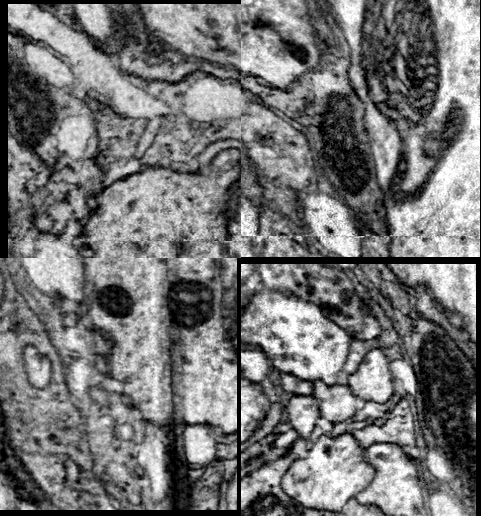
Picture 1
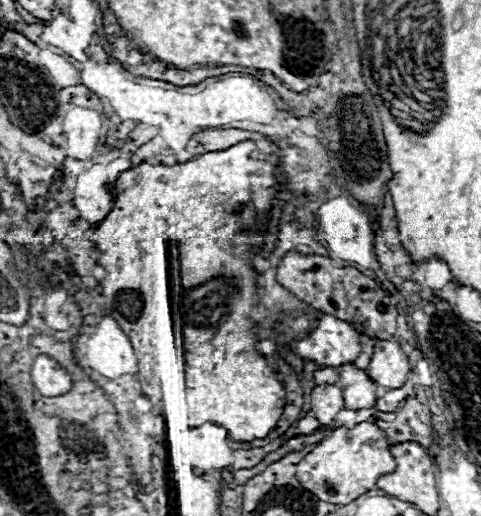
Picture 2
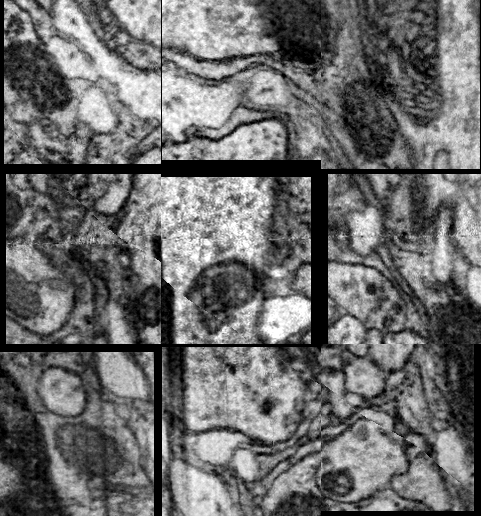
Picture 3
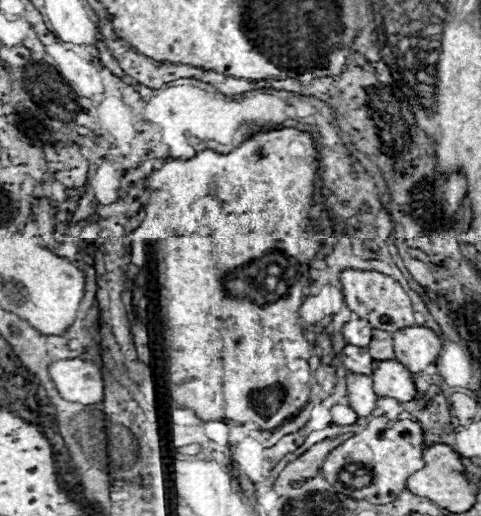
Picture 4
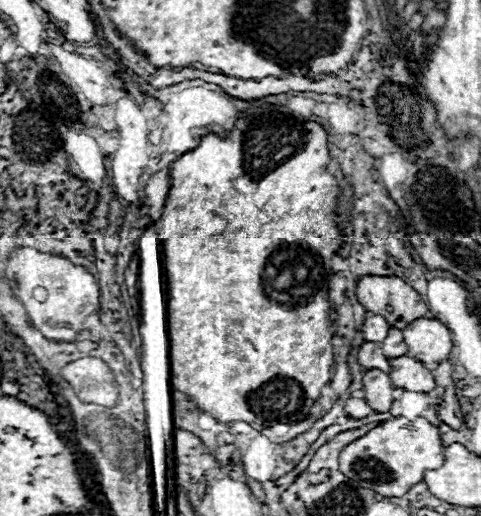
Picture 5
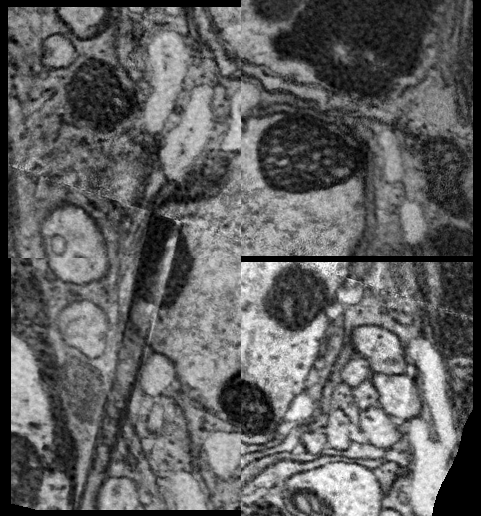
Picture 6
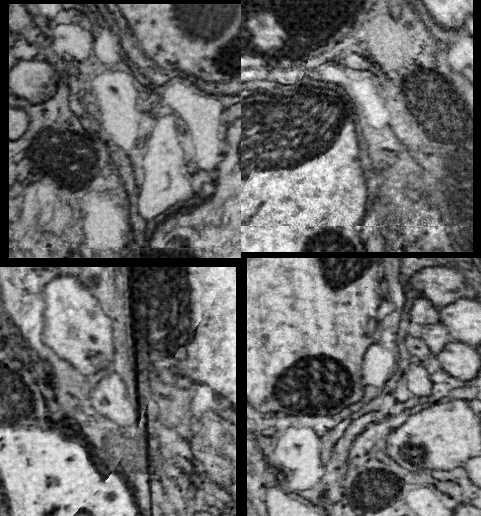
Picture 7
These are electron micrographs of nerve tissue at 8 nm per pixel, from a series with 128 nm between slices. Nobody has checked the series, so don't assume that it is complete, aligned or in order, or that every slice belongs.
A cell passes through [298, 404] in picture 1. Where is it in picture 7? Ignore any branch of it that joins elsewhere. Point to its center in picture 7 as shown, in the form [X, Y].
[418, 381]

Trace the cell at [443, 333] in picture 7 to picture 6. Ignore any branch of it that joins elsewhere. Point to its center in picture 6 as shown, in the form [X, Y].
[365, 395]

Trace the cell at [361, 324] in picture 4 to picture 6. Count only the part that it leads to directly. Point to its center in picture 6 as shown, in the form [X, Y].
[357, 370]

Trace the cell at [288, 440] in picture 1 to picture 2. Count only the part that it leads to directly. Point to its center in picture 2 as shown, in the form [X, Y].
[307, 426]

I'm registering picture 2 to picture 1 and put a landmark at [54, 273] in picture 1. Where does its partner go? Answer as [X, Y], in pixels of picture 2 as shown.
[58, 279]

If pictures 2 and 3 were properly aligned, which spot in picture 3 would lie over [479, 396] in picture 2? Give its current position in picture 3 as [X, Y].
[467, 387]

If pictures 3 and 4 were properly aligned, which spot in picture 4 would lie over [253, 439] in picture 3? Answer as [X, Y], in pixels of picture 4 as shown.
[247, 432]

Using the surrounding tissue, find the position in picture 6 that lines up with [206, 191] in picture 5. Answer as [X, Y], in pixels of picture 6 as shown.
[236, 190]

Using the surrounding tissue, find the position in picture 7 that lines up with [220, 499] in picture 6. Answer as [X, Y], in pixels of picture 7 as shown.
[296, 497]

